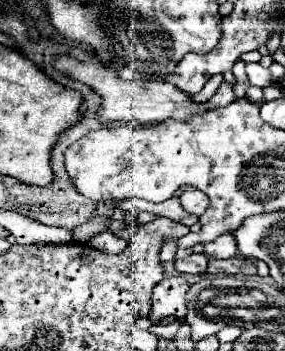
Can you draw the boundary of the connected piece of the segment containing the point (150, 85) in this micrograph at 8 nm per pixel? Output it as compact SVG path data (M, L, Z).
M59 57L55 59L55 67L77 81L91 85L103 97L103 109L99 113L101 121L129 121L129 123L139 123L139 125L155 125L165 119L189 119L209 109L225 107L235 99L231 85L225 81L219 85L213 99L205 103L195 103L191 95L185 95L183 91L179 91L177 87L165 81L123 81L113 71L107 71L97 59L79 61L75 57Z

